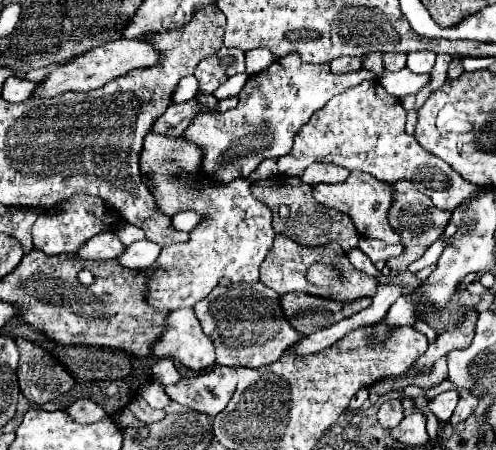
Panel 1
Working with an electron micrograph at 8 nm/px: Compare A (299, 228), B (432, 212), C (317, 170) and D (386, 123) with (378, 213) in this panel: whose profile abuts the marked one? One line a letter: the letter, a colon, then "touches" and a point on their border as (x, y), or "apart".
A: touches (336, 210)
B: touches (388, 213)
C: touches (333, 183)
D: touches (373, 175)

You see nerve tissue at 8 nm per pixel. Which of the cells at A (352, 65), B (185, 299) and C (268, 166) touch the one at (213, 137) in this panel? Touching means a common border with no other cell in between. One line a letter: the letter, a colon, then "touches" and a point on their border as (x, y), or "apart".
A: touches (342, 73)
B: touches (201, 162)
C: touches (260, 163)

